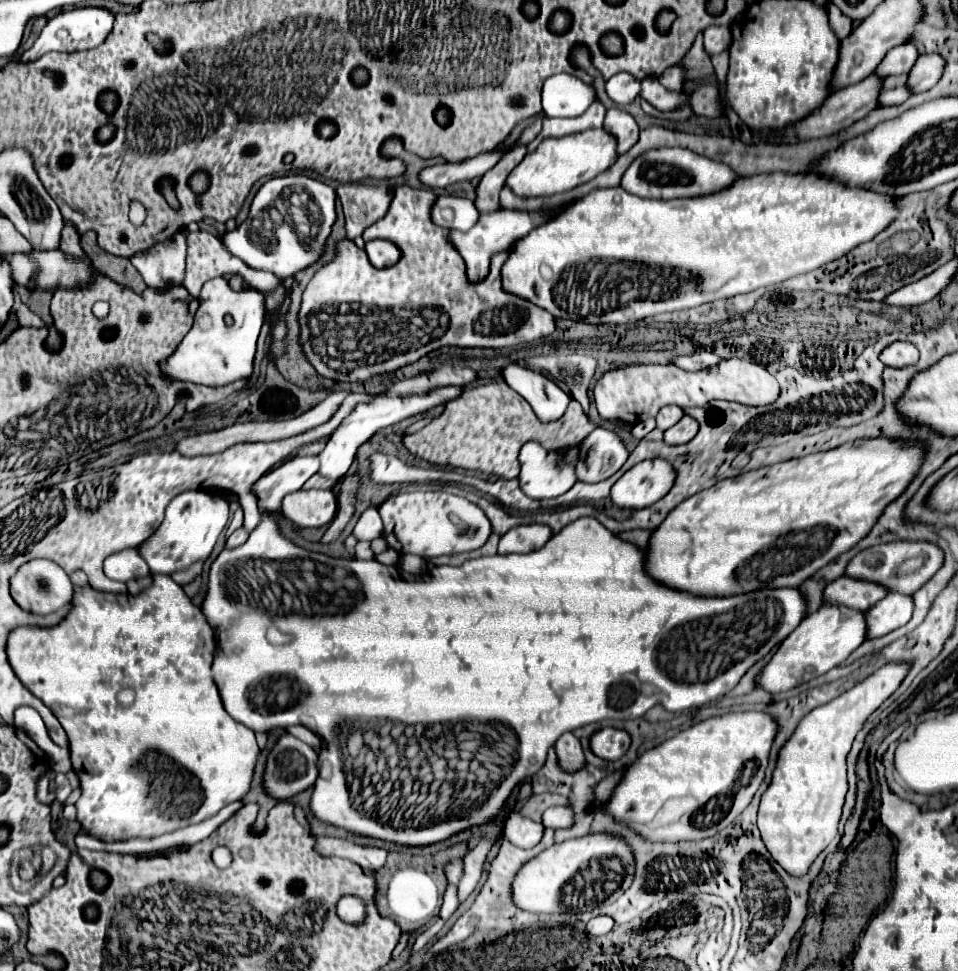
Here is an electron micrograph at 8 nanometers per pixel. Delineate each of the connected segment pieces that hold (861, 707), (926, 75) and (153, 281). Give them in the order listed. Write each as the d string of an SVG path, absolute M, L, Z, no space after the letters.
M887 664L839 698L817 706L779 750L771 784L761 796L757 824L773 860L789 874L805 874L815 856L835 838L847 794L845 756L863 722L899 688L907 670L907 664Z
M923 54L919 56L919 60L915 62L915 66L907 76L907 88L911 94L919 94L933 88L939 78L941 78L941 58Z
M177 232L173 238L133 256L133 266L141 272L145 284L159 292L169 290L185 278L186 237Z

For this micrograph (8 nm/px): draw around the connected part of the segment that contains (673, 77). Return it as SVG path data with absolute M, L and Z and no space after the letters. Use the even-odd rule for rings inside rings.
M673 64L659 76L659 82L671 92L681 92L683 82L685 82L685 72L687 72L687 68L683 64Z

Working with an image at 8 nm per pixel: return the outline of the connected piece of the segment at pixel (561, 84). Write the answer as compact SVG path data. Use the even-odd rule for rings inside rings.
M571 74L549 76L543 84L543 112L549 118L581 116L593 100L593 86Z

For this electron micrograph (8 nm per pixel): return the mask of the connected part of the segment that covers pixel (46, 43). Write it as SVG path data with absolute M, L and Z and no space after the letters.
M73 8L73 10L59 12L53 18L49 18L47 26L41 30L41 34L35 40L35 44L31 46L31 50L23 52L23 60L29 60L29 62L31 60L37 60L45 52L49 52L49 50L75 52L75 50L97 48L109 36L109 32L113 28L113 20L115 20L115 14L109 12L109 10L105 10L105 8Z

